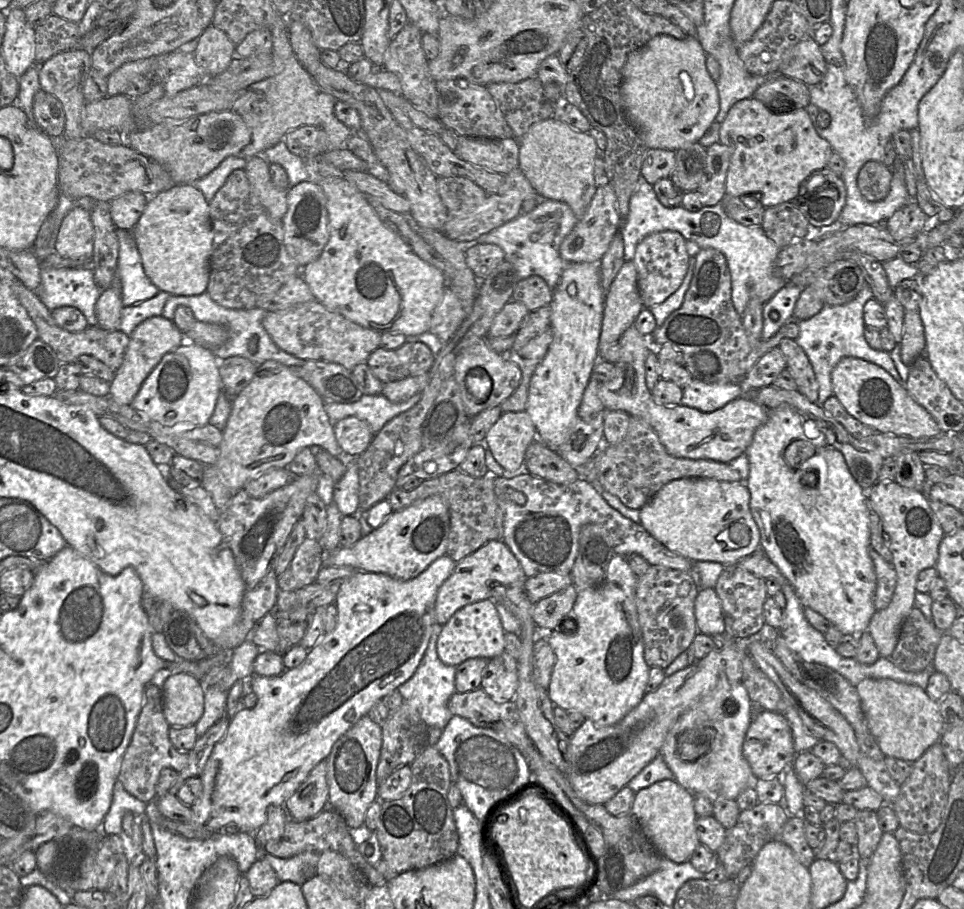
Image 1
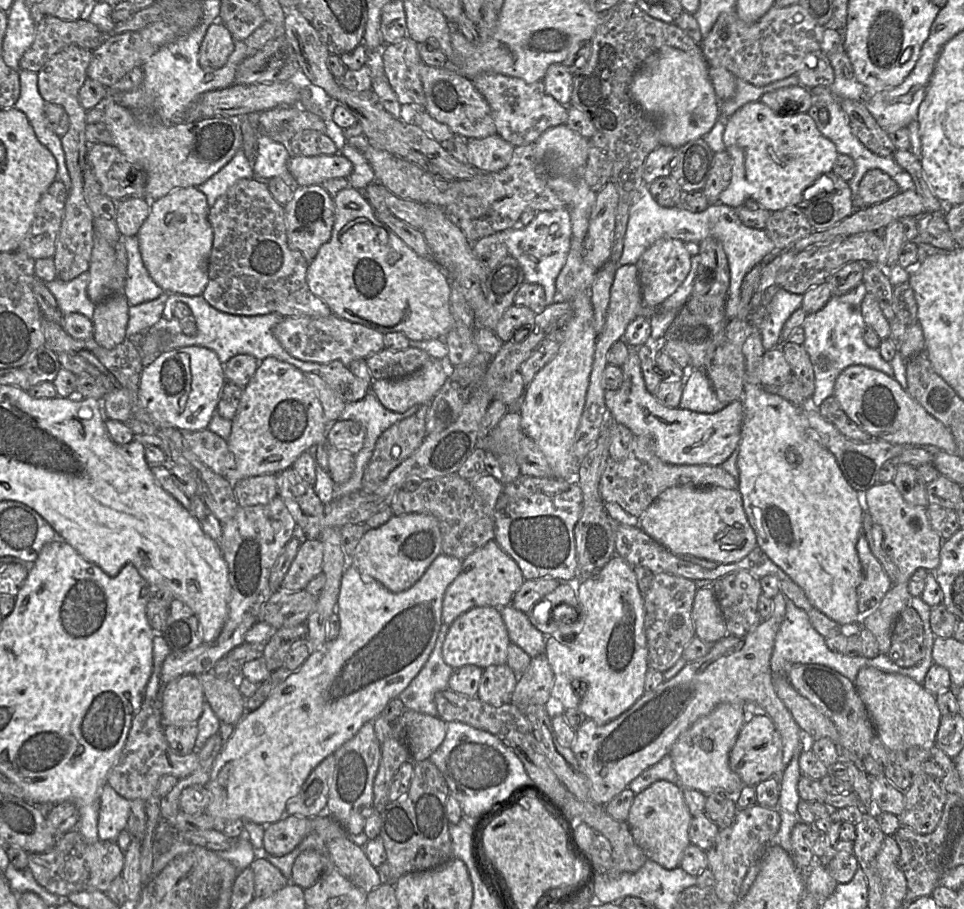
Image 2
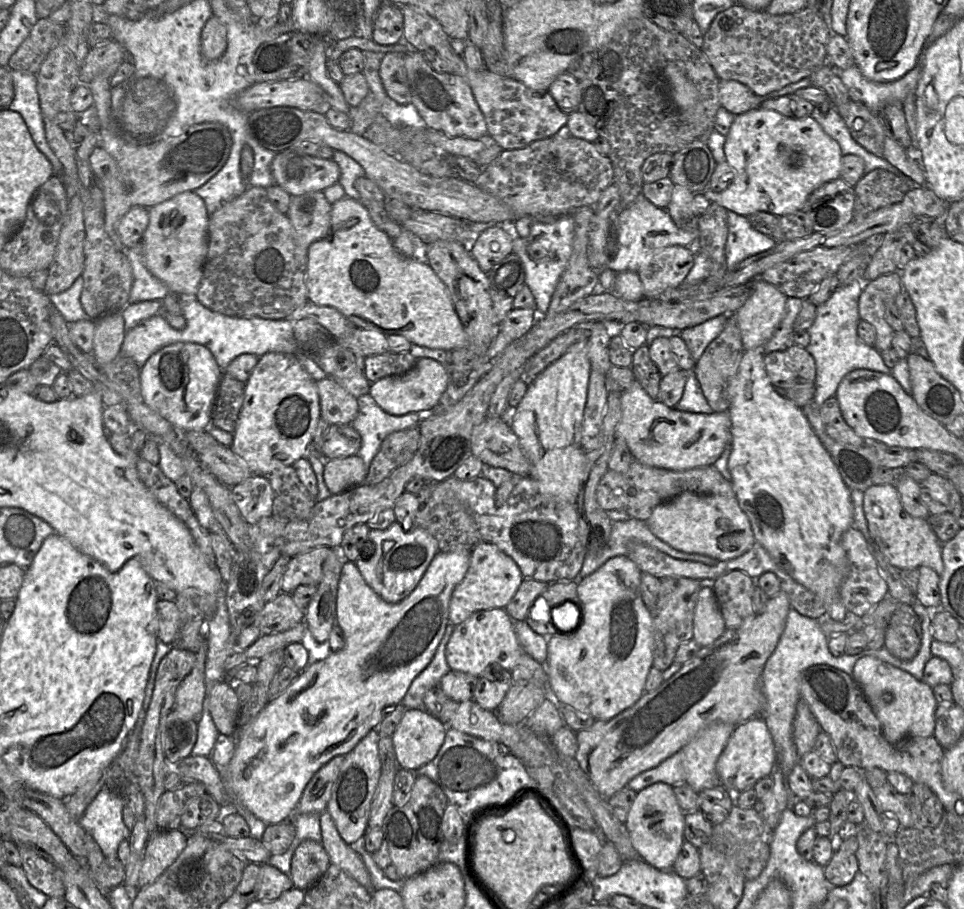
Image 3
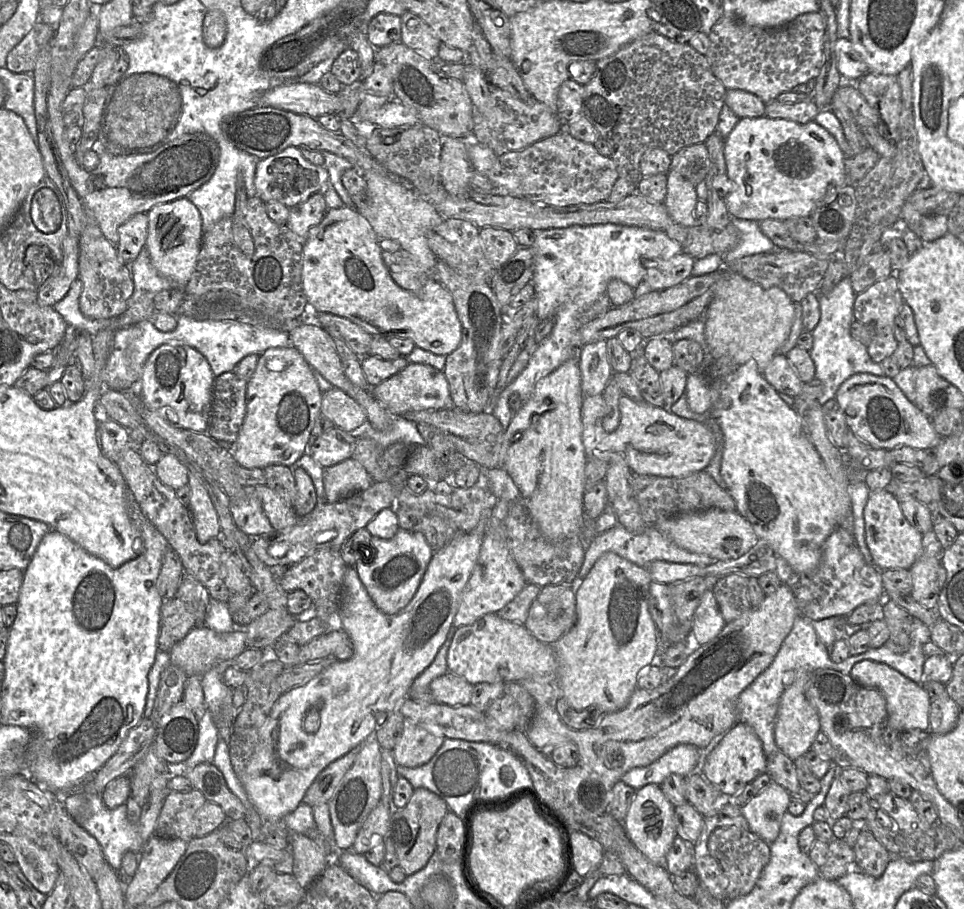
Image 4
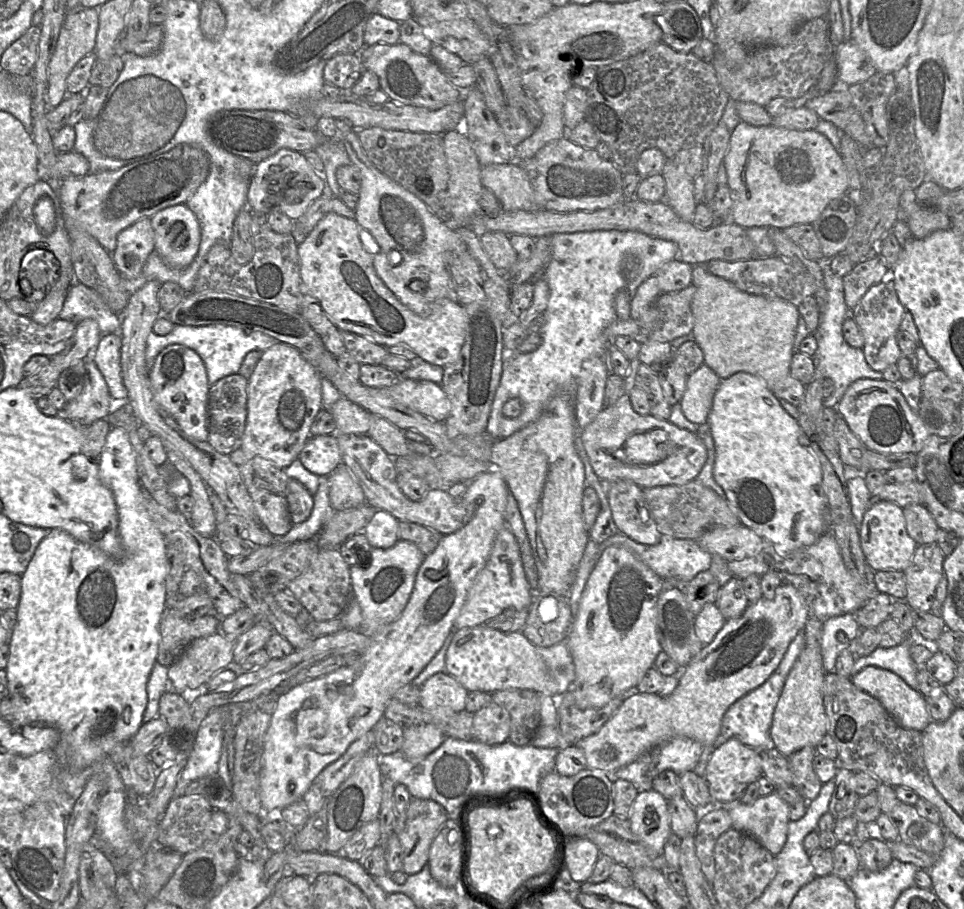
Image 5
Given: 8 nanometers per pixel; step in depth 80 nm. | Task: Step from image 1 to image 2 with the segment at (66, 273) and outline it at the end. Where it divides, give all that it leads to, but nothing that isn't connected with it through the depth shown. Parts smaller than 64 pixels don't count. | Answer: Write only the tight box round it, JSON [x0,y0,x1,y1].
[46,271,96,321]

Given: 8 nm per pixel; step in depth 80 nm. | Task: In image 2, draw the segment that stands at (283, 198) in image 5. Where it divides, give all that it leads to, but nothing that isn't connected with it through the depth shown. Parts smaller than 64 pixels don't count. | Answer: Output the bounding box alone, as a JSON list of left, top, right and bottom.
[287,152,353,185]

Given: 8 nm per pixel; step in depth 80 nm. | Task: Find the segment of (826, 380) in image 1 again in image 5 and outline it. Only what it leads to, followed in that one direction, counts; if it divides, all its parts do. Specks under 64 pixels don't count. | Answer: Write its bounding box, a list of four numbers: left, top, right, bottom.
[813,261,883,408]

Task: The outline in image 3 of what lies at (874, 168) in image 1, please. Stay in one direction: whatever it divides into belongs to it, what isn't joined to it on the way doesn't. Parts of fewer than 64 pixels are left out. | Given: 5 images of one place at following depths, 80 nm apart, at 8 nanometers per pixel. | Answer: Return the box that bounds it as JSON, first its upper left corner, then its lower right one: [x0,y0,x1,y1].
[854,169,911,218]

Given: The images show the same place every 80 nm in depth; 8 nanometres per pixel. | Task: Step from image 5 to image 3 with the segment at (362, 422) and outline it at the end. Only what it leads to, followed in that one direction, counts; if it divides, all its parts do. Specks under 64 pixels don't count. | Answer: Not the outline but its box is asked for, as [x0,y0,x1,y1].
[316,377,358,424]

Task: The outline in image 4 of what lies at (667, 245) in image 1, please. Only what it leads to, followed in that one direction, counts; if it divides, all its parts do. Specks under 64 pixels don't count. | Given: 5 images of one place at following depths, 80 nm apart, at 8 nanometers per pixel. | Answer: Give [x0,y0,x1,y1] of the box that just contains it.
[644,251,694,290]

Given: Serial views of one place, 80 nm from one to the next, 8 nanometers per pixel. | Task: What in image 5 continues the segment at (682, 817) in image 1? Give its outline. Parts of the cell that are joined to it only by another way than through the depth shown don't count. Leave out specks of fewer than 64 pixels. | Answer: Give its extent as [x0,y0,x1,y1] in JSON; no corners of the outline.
[630,789,672,853]

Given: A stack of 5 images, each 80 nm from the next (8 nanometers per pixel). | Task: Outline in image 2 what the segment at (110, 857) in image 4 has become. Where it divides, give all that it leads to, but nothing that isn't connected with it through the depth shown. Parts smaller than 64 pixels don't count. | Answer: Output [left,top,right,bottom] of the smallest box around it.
[98,784,131,841]

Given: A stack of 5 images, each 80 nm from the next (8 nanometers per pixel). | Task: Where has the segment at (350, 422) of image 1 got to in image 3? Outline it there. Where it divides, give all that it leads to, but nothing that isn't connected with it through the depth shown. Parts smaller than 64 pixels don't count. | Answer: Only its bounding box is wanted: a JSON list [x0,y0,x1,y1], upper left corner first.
[320,424,361,459]

